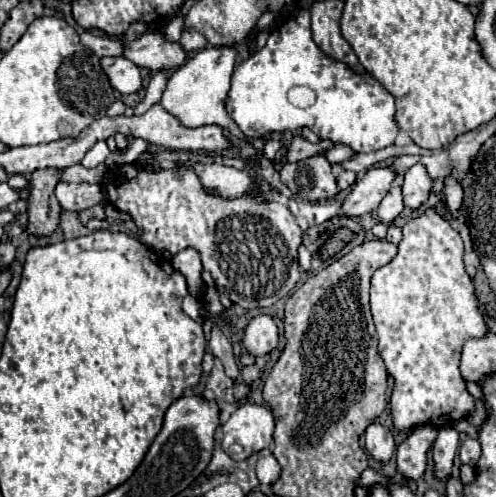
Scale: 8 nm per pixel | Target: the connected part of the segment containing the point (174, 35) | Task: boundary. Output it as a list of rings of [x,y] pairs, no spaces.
[[[178,15],[178,17],[174,17],[174,19],[166,25],[164,35],[166,35],[168,41],[178,41],[178,39],[180,39],[182,29],[184,29],[184,19],[186,19],[186,15]]]

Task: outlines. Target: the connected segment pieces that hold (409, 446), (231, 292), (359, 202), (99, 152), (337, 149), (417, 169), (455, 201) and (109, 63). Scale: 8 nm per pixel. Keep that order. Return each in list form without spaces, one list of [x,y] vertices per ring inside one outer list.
[[[422,425],[408,433],[396,447],[396,463],[404,477],[418,479],[426,469],[426,453],[438,435],[438,427]]]
[[[126,163],[122,167],[110,169],[104,181],[104,191],[112,205],[132,215],[134,223],[142,229],[142,243],[146,243],[148,247],[154,247],[158,251],[164,249],[172,255],[176,255],[184,247],[194,247],[200,253],[202,265],[212,275],[218,291],[226,293],[234,305],[240,305],[248,311],[258,307],[270,307],[278,299],[286,297],[300,279],[296,249],[302,243],[302,231],[296,225],[292,213],[282,203],[258,203],[252,199],[266,197],[254,195],[234,201],[206,195],[198,185],[198,177],[188,169],[188,165],[180,171],[162,169],[158,173],[148,173],[136,163]]]
[[[370,169],[360,177],[352,191],[346,195],[340,213],[336,217],[362,217],[372,209],[378,209],[378,203],[384,199],[386,191],[392,187],[394,173],[390,169]]]
[[[100,141],[100,143],[96,143],[96,145],[86,153],[86,157],[82,159],[82,165],[84,165],[86,169],[94,169],[96,165],[104,163],[106,157],[108,157],[108,145],[106,145],[104,141]]]
[[[334,143],[326,153],[324,157],[330,161],[330,163],[344,163],[344,161],[350,161],[356,157],[356,151],[350,151],[350,147],[342,147],[342,143]]]
[[[414,165],[406,171],[404,175],[404,185],[402,185],[402,195],[404,195],[404,205],[408,209],[420,209],[432,189],[432,179],[428,177],[426,169],[422,165]]]
[[[446,177],[444,183],[446,183],[446,189],[444,189],[444,193],[446,193],[446,205],[448,205],[450,213],[452,213],[452,217],[460,219],[462,217],[462,197],[464,197],[462,187],[452,177]]]
[[[106,57],[102,59],[102,69],[106,71],[110,85],[122,95],[138,93],[142,87],[140,69],[126,57]]]

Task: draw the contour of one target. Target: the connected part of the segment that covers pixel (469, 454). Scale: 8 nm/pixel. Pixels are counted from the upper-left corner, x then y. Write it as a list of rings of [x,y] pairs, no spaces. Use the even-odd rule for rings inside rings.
[[[466,437],[462,443],[460,443],[460,449],[458,449],[458,457],[462,463],[474,467],[480,459],[480,443],[472,437]]]

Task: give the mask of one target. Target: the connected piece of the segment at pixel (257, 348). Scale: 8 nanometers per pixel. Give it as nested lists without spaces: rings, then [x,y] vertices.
[[[270,315],[254,317],[244,331],[244,347],[250,355],[262,357],[278,347],[278,327]]]

